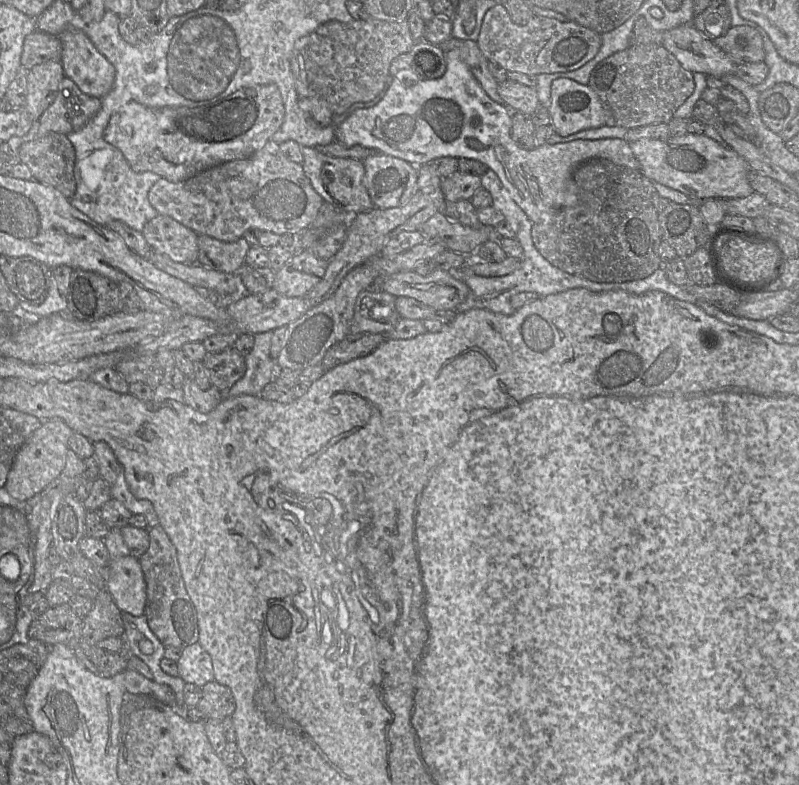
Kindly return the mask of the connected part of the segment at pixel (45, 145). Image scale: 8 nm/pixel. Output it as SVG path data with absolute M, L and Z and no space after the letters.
M51 132L23 143L17 151L19 162L31 171L35 181L49 185L71 200L76 192L76 153L67 136Z

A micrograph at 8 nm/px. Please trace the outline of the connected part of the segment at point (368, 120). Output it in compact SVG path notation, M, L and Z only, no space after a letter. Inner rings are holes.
M452 49L446 52L447 67L445 74L438 79L420 79L420 77L413 71L401 70L394 76L393 81L383 97L383 99L371 108L357 109L353 111L340 125L335 128L335 142L339 142L345 145L361 145L376 153L386 154L409 162L416 167L431 163L434 159L440 157L454 157L454 158L468 158L478 160L486 164L492 169L501 180L502 184L509 191L512 199L518 204L518 206L525 212L529 219L533 223L540 221L549 221L550 216L555 214L558 210L565 206L573 206L577 203L577 187L575 186L572 176L576 168L582 163L592 158L605 158L610 160L616 165L625 166L633 170L640 170L640 163L632 152L629 143L625 139L618 138L605 138L597 140L578 139L565 143L557 143L554 145L544 144L537 146L535 149L526 150L519 146L518 142L515 142L511 137L512 127L512 112L504 104L499 104L493 101L487 93L483 90L480 83L477 81L467 64L461 59L461 53L458 49ZM470 138L479 140L485 147L483 150L475 150L469 147L468 141Z

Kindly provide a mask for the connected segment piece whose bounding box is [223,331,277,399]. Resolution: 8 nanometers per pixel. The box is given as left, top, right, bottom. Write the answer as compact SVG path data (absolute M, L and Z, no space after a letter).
M273 331L254 334L254 345L246 356L246 371L224 395L233 398L241 395L260 395L263 388L275 379L276 359L270 355Z

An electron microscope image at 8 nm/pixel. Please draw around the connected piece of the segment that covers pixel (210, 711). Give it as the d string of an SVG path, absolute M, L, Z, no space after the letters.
M213 680L201 687L202 696L197 708L208 718L223 720L235 710L235 699L231 689Z

